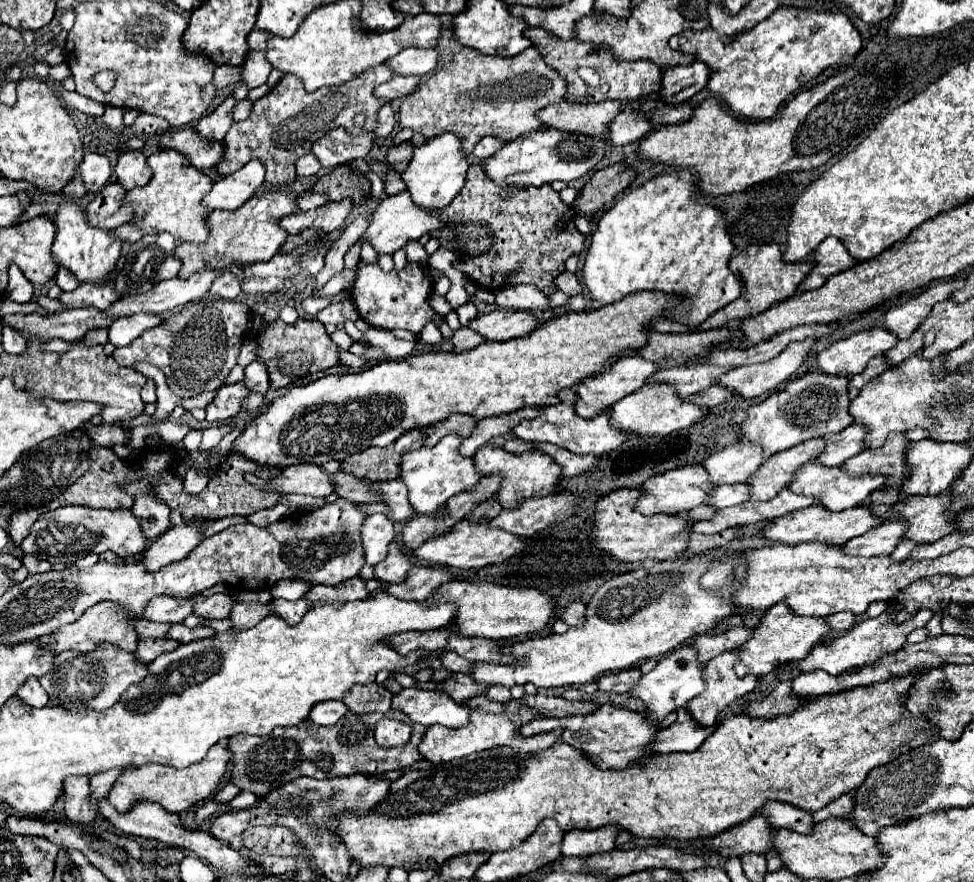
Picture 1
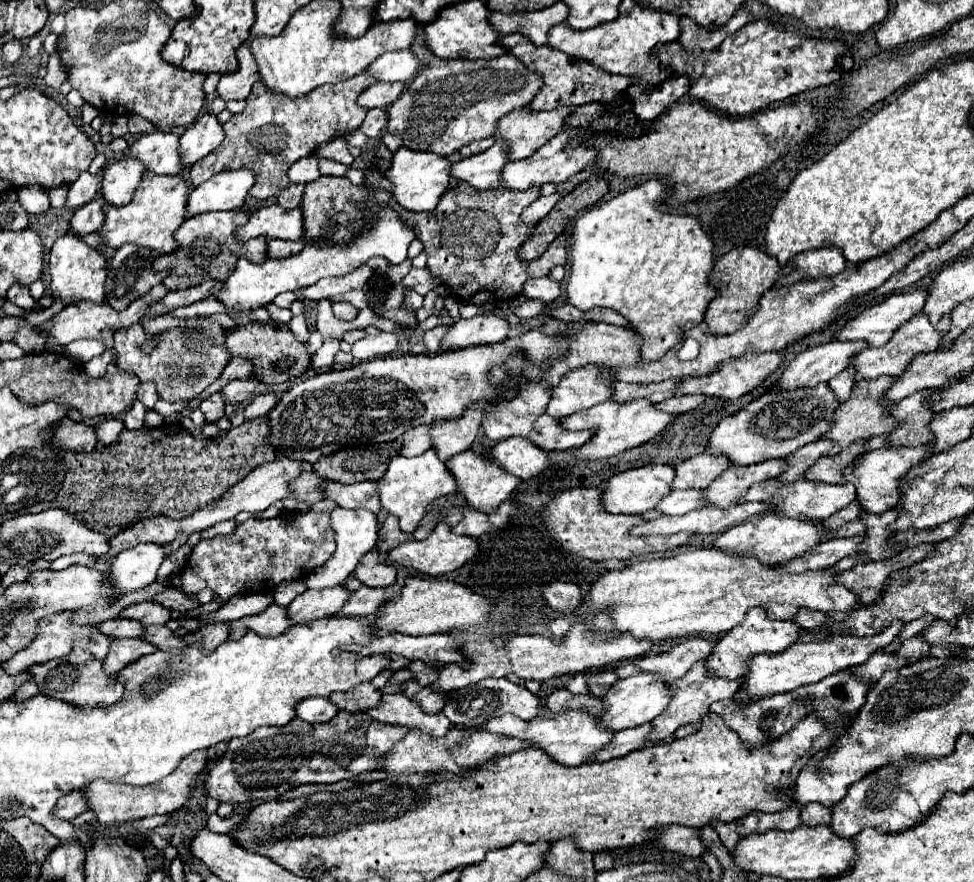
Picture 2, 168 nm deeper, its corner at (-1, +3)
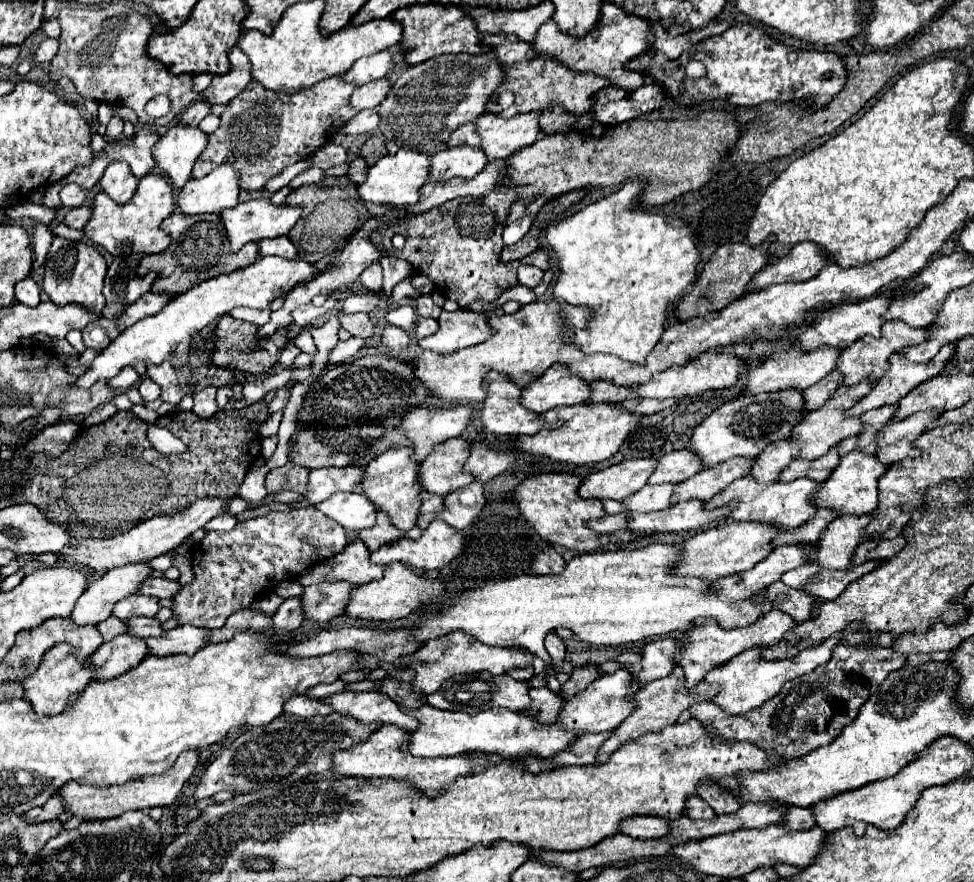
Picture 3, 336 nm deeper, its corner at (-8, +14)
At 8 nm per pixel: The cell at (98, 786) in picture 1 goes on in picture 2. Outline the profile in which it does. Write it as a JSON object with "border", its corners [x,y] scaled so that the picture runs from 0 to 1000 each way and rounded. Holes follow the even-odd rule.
{"border":[[[72,897],[68,904],[60,906],[57,915],[55,915],[55,926],[64,929],[64,931],[74,931],[78,924],[82,924],[84,920],[88,920],[88,906],[84,904],[82,897]]]}

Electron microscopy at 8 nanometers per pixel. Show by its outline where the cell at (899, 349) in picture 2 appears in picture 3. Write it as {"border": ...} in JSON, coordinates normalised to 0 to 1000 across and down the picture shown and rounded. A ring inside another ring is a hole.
{"border":[[[913,363],[907,367],[905,372],[905,381],[896,383],[896,381],[888,381],[880,388],[876,388],[874,392],[870,392],[861,408],[859,408],[859,420],[863,420],[866,424],[866,438],[876,438],[880,433],[884,433],[886,429],[896,426],[896,431],[900,431],[900,426],[909,424],[913,420],[913,404],[919,399],[927,399],[931,392],[941,392],[950,385],[954,385],[956,381],[956,372],[933,372],[929,365],[925,363]]]}

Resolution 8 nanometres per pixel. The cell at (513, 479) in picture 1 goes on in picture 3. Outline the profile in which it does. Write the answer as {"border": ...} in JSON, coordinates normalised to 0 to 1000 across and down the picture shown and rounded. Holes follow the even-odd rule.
{"border":[[[463,497],[457,503],[453,503],[453,508],[445,508],[445,517],[438,517],[432,524],[432,551],[438,558],[459,562],[467,553],[484,549],[488,542],[475,535],[482,512],[484,503],[475,497]]]}

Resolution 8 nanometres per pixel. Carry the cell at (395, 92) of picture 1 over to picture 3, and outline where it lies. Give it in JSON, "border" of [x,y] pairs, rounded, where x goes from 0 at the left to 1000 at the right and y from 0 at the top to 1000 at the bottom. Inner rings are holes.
{"border":[[[397,88],[373,95],[373,98],[369,98],[360,107],[360,120],[367,122],[367,125],[385,122],[385,120],[391,118],[391,113],[395,113],[395,109],[399,107],[399,102],[401,102],[401,93]]]}

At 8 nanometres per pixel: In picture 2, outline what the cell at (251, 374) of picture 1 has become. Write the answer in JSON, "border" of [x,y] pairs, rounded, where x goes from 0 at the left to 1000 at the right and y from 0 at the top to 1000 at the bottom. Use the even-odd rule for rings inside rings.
{"border":[[[257,427],[255,432],[238,432],[234,434],[230,441],[228,441],[228,450],[230,450],[230,457],[248,457],[265,437],[267,432],[263,427]]]}

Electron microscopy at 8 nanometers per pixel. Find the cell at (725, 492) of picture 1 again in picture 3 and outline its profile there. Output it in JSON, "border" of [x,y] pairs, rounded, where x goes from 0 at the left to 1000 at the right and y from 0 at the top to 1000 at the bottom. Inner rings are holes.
{"border":[[[693,546],[675,549],[675,551],[664,549],[662,553],[658,553],[658,558],[652,558],[650,562],[646,562],[646,567],[642,567],[642,571],[646,574],[646,578],[654,578],[654,580],[670,580],[670,578],[687,576],[695,551],[697,549],[693,549]]]}

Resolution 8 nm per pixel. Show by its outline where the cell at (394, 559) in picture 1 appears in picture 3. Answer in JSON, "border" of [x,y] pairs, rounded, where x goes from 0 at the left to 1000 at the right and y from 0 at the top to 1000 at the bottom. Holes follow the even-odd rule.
{"border":[[[371,612],[356,617],[352,626],[338,633],[338,639],[342,639],[338,649],[330,649],[330,644],[321,642],[313,646],[305,658],[311,664],[323,662],[323,660],[346,660],[346,658],[354,658],[360,662],[377,662],[377,660],[389,658],[395,649],[395,642],[383,639],[379,635],[379,624]]]}

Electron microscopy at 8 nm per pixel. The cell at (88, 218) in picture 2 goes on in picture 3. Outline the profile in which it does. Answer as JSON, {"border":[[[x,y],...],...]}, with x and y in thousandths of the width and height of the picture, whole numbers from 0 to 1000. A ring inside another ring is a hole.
{"border":[[[81,234],[81,236],[71,238],[71,240],[67,243],[67,249],[65,249],[65,252],[67,252],[71,259],[83,261],[83,259],[91,252],[91,247],[93,247],[93,234]]]}

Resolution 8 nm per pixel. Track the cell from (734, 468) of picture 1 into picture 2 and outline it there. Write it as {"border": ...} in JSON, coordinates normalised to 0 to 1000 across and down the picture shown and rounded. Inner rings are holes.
{"border":[[[729,514],[713,516],[692,529],[690,554],[725,554],[741,534],[749,529],[749,523],[733,518]]]}

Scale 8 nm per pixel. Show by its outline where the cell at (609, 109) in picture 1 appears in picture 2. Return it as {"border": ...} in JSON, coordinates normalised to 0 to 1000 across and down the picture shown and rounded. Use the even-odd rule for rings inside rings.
{"border":[[[573,121],[569,126],[540,126],[528,124],[511,137],[509,160],[520,162],[522,180],[540,180],[554,169],[569,153],[579,149],[579,135],[587,128],[587,121]]]}

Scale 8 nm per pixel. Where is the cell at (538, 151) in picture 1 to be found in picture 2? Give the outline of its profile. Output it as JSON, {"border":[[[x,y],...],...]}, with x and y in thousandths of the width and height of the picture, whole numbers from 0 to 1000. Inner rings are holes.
{"border":[[[511,160],[491,176],[464,185],[462,198],[464,203],[476,205],[489,214],[509,214],[513,205],[513,194],[520,185],[520,167]]]}

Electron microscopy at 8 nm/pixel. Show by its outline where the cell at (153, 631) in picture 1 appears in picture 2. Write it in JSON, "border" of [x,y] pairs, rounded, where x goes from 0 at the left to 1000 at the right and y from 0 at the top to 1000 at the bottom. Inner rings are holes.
{"border":[[[113,702],[101,709],[101,715],[113,724],[125,724],[125,722],[144,722],[148,709],[136,702]]]}

